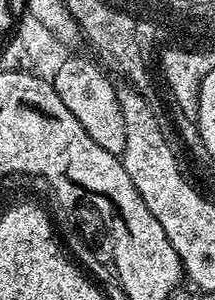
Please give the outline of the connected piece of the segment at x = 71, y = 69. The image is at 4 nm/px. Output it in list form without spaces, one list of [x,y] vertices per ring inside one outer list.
[[[69,58],[57,66],[51,75],[51,81],[59,100],[67,104],[67,112],[83,124],[87,136],[99,144],[99,148],[107,148],[107,152],[121,155],[127,144],[127,131],[123,124],[123,112],[119,108],[117,86],[89,58]]]

